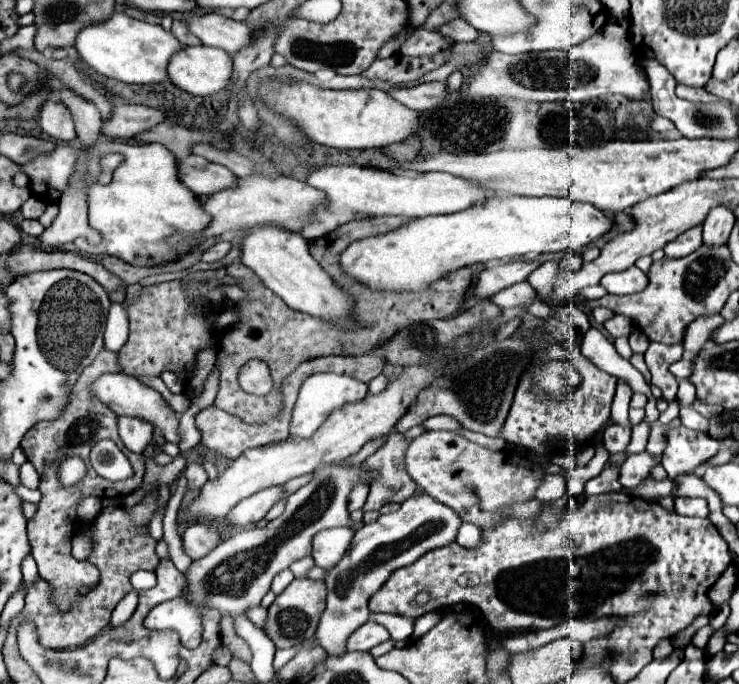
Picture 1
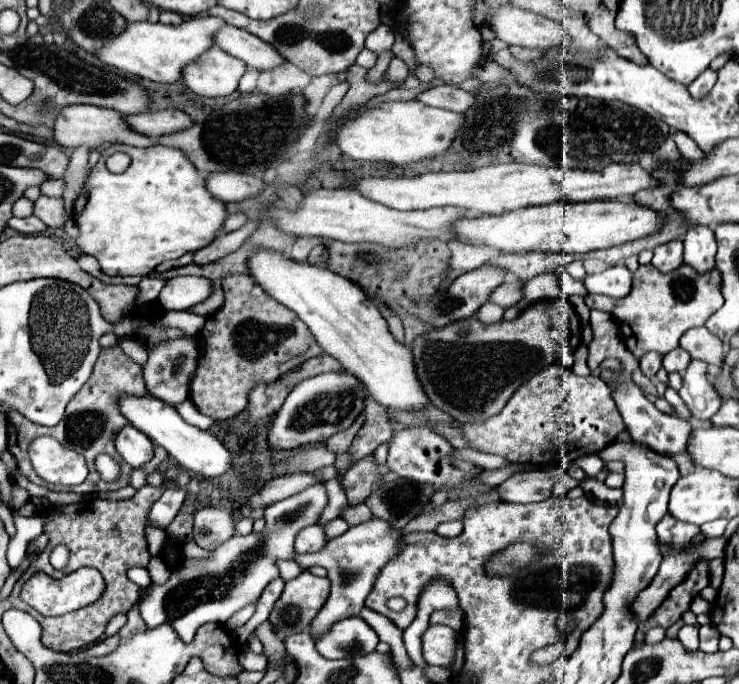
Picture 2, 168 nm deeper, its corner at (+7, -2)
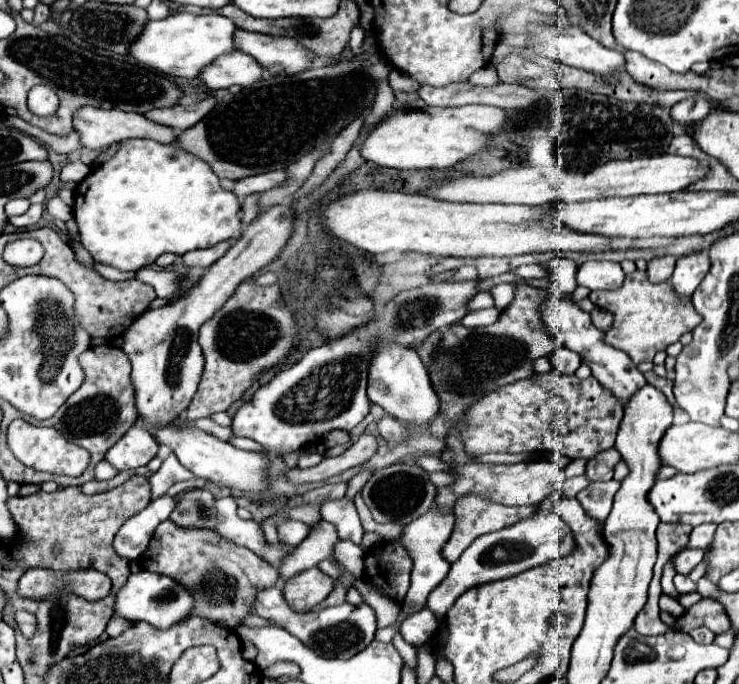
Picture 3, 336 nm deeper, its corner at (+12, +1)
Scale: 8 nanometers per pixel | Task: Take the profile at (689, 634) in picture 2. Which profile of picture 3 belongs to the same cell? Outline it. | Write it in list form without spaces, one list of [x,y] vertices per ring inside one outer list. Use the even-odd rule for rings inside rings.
[[[662,593],[662,595],[660,595],[660,609],[662,609],[662,611],[668,611],[668,613],[672,613],[674,617],[684,613],[684,607],[680,607],[678,599],[674,599],[674,597],[666,595],[666,593]]]

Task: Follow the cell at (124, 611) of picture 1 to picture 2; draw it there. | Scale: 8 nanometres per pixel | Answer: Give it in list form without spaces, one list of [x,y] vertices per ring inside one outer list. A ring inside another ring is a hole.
[[[115,614],[115,616],[109,620],[109,624],[107,624],[105,636],[113,636],[113,634],[117,634],[117,632],[125,626],[125,622],[127,622],[127,614]]]

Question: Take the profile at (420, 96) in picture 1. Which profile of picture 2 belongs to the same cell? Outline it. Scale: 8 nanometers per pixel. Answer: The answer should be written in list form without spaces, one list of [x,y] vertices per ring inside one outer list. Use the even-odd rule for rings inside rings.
[[[451,84],[433,86],[425,92],[421,92],[417,96],[417,100],[427,106],[443,108],[443,110],[451,110],[451,112],[465,112],[467,108],[471,108],[475,104],[475,98],[471,92],[465,92],[465,90],[451,86]]]

